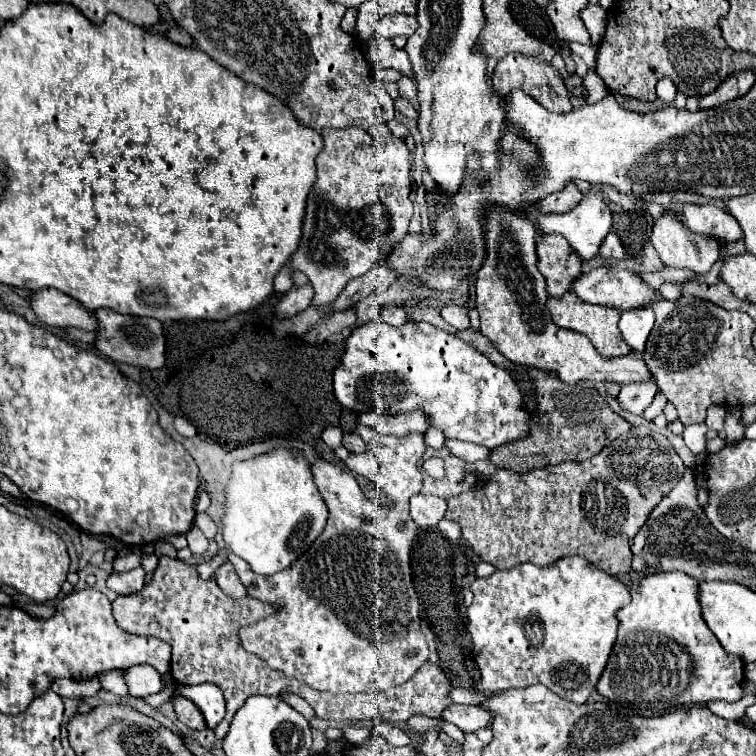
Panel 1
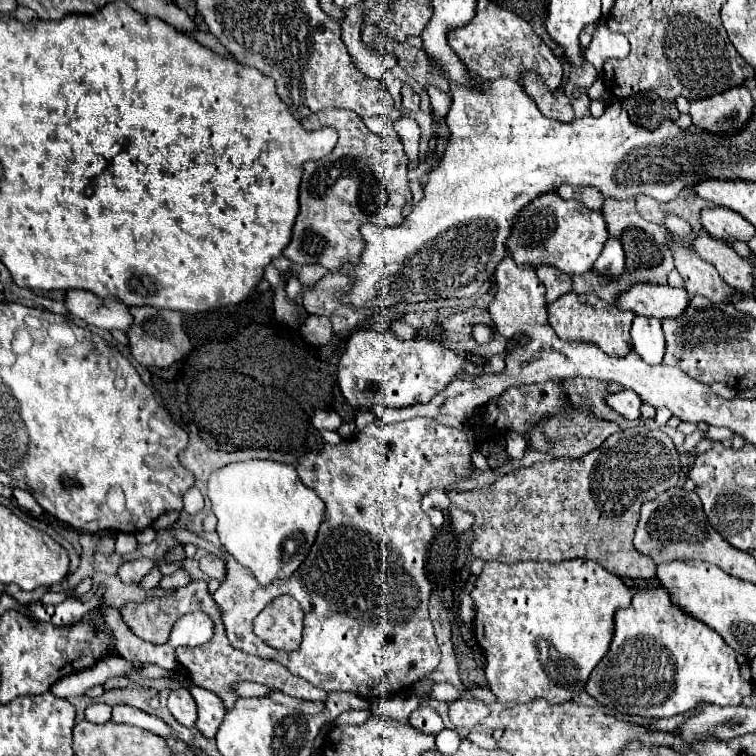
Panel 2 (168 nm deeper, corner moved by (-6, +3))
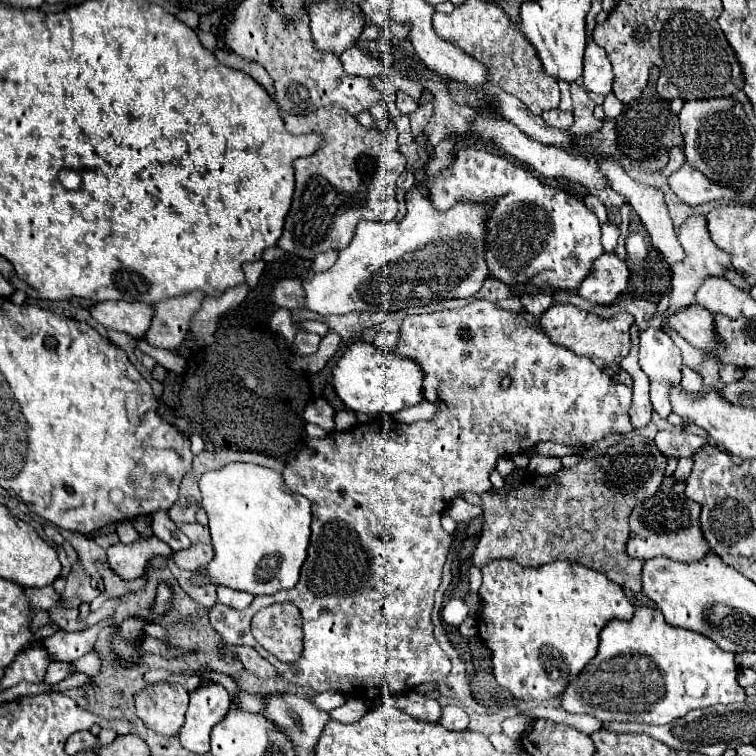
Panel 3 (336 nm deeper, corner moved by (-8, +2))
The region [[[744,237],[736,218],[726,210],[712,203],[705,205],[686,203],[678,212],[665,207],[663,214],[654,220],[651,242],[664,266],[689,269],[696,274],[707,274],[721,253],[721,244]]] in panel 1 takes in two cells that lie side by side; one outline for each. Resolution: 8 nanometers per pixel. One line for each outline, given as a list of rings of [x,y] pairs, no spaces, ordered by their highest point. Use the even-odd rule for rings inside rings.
[[[712,203],[705,205],[683,204],[681,215],[691,232],[702,236],[715,237],[722,243],[730,243],[744,237],[736,218],[726,210]]]
[[[665,207],[663,214],[657,220],[654,220],[650,239],[664,266],[676,269],[685,268],[700,275],[707,274],[720,258],[722,241],[715,239],[715,237],[702,236],[691,232],[684,223],[681,212],[668,207]]]

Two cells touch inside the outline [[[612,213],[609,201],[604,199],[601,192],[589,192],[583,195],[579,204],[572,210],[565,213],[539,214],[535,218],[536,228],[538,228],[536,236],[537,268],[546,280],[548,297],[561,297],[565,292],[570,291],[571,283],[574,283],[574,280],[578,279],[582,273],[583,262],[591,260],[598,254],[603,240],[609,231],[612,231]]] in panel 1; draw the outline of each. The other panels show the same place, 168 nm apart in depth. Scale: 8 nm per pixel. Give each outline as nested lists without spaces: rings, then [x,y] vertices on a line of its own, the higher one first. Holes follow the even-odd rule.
[[[589,192],[583,195],[579,204],[572,210],[565,213],[539,214],[535,218],[535,223],[538,231],[549,234],[557,233],[564,236],[580,259],[588,261],[598,254],[601,245],[603,245],[603,240],[605,240],[609,231],[612,231],[612,213],[609,201],[604,199],[601,192]]]
[[[538,231],[536,236],[537,268],[547,284],[548,297],[561,297],[582,273],[580,259],[564,236]]]

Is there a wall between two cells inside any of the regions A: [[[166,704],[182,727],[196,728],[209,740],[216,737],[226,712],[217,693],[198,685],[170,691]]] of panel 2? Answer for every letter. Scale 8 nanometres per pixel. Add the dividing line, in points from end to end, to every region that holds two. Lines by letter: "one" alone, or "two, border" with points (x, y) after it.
A: two, border (188, 689), (196, 709), (194, 727)

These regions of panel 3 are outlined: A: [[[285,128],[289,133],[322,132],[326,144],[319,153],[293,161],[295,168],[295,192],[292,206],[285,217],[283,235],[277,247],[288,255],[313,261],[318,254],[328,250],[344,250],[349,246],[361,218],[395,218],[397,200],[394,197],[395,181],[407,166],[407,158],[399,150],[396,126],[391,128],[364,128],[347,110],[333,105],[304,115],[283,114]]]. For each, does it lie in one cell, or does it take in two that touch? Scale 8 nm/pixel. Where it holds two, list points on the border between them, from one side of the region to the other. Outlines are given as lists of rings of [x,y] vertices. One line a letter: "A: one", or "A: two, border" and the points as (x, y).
A: one

